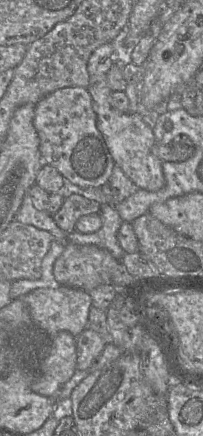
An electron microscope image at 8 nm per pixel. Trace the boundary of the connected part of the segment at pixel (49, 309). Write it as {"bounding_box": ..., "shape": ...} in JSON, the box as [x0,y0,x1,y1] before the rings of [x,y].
{"bounding_box":[20,288,93,336],"shape":[[[38,288],[20,297],[29,307],[34,324],[44,333],[51,335],[67,331],[78,336],[87,326],[90,308],[93,306],[89,292],[79,288]]]}

